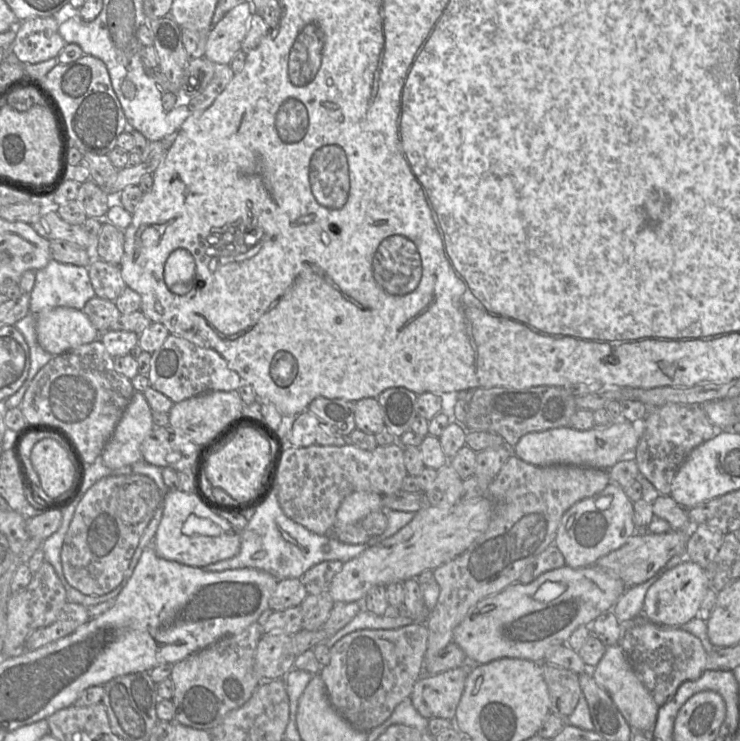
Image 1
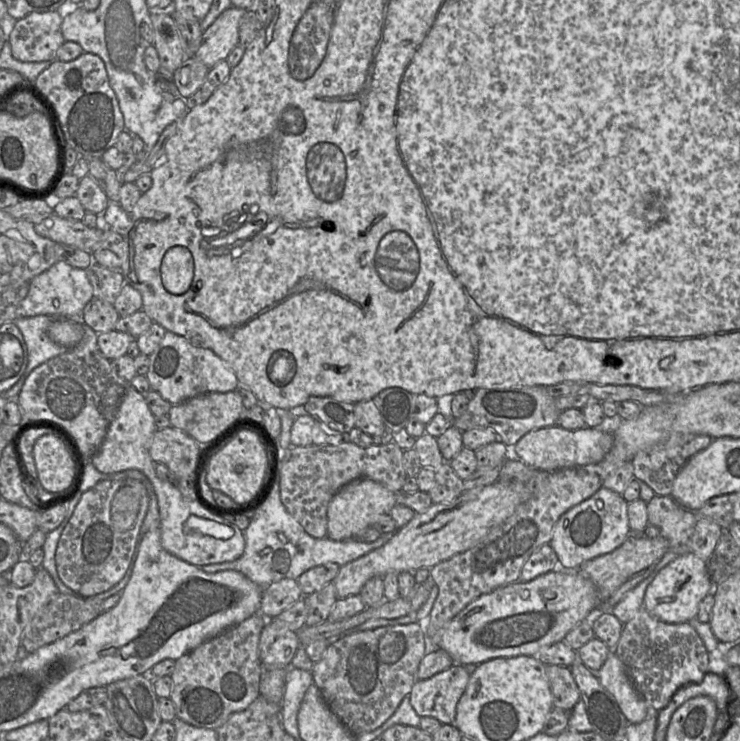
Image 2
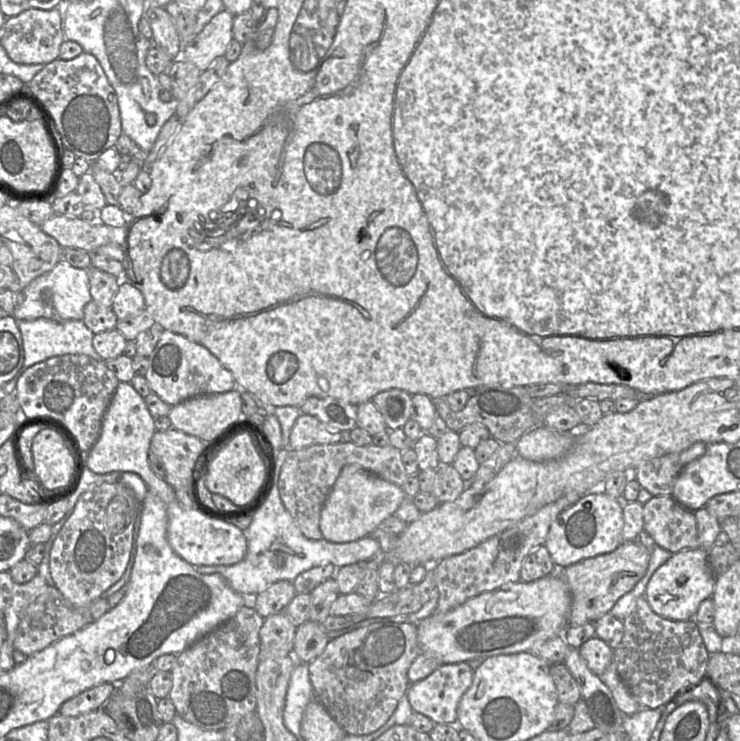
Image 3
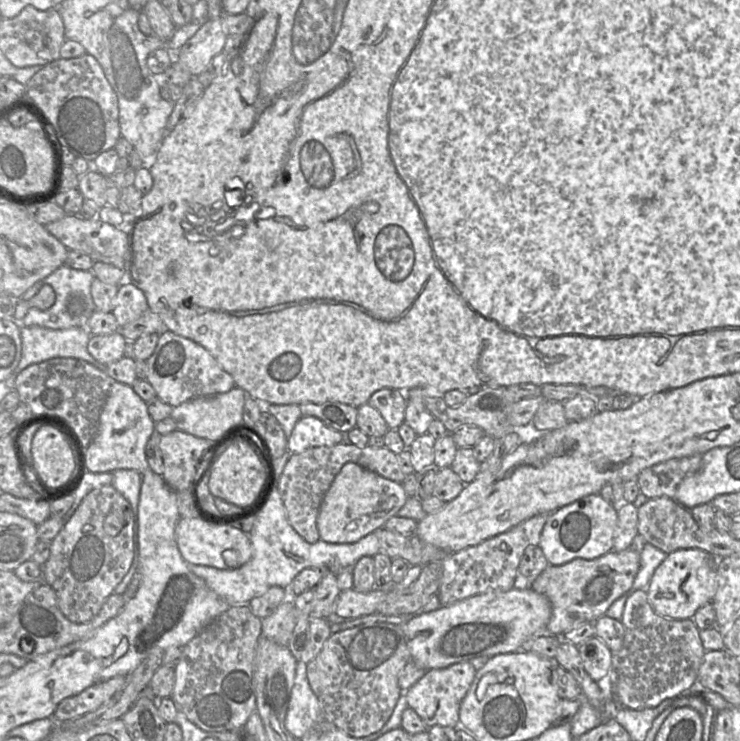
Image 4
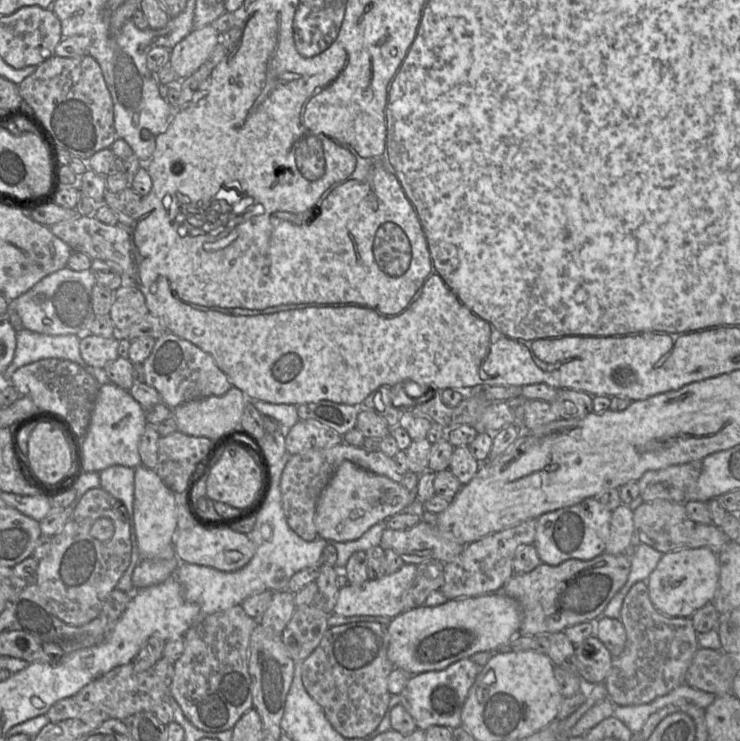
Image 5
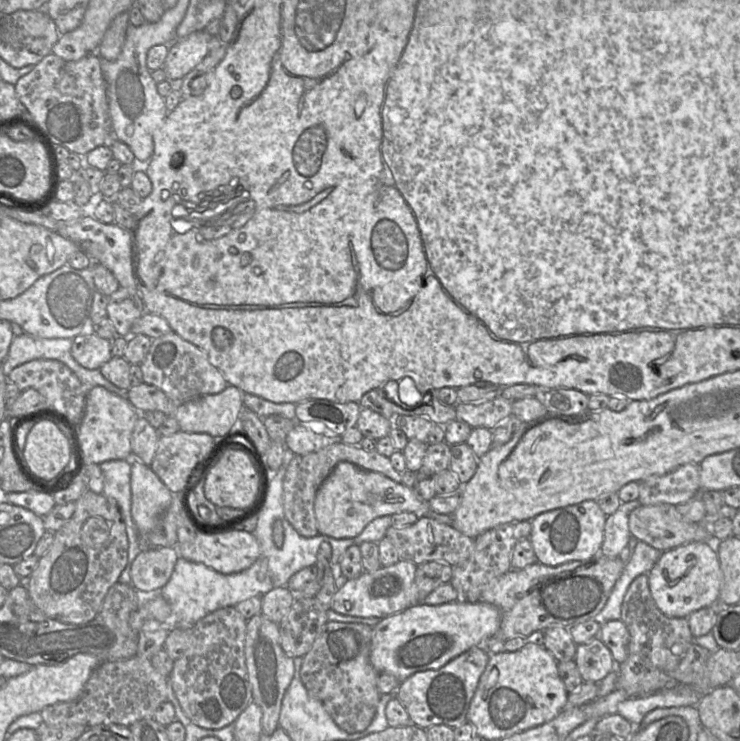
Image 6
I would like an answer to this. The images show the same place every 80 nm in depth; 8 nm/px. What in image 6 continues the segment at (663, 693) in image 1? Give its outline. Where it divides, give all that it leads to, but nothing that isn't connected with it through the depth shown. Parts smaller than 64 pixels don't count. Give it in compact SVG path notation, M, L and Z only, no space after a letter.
M641 574L630 584L624 596L620 620L630 634L627 659L616 664L617 688L628 698L652 695L679 683L668 672L677 668L689 647L694 643L687 618L667 617L657 607L648 586L648 574Z

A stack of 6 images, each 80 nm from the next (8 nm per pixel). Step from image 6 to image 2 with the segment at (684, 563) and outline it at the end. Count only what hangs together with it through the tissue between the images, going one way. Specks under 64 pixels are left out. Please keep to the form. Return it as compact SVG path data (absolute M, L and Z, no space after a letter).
M691 551L683 552L662 568L647 587L643 607L654 618L665 623L685 623L695 619L701 601L713 591L707 561Z

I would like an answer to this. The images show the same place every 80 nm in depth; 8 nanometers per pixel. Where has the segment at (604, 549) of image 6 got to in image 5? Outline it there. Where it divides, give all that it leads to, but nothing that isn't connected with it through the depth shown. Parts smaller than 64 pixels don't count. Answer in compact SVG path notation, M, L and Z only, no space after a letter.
M621 504L612 511L610 521L609 538L605 553L621 555L628 545L634 533L633 511L628 505Z

